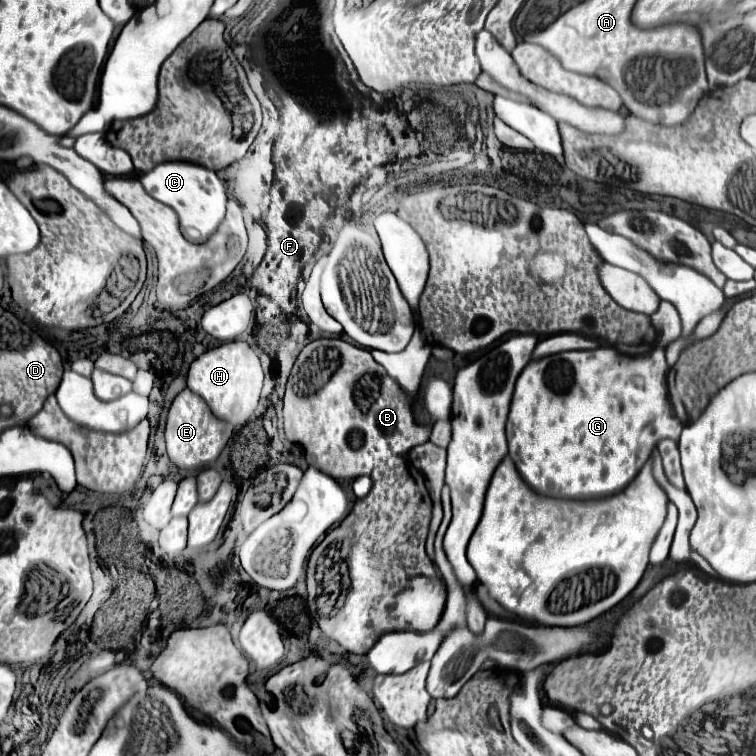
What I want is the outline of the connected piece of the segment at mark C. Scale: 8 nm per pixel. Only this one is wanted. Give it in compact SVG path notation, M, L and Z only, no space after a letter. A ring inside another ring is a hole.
M162 162L154 170L142 174L140 182L152 198L174 208L180 218L184 236L192 242L206 242L224 220L228 196L222 180L216 176L214 170L202 168L192 162Z

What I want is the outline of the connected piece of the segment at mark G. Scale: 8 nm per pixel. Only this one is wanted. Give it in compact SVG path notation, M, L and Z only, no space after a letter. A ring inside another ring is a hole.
M600 346L596 350L572 350L532 360L516 382L506 424L510 458L520 476L538 494L552 498L588 500L610 496L626 488L640 472L654 446L664 438L678 440L684 428L682 422L678 424L668 398L666 372L668 364L662 348L654 348L648 358L632 358L618 352L614 346ZM558 368L570 368L570 388L566 388L566 392L554 392L554 388L550 388L550 372L558 372Z

